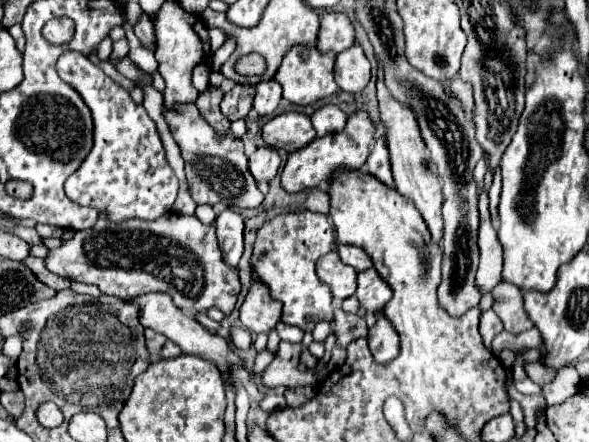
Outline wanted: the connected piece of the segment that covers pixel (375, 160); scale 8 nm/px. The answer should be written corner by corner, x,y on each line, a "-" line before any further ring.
384,136
376,138
376,144
370,150
370,156
366,160
364,166
366,172
370,172
372,176
376,176
378,180
382,180
384,184
392,186
392,168
390,168
390,158
388,158
388,146
384,142

